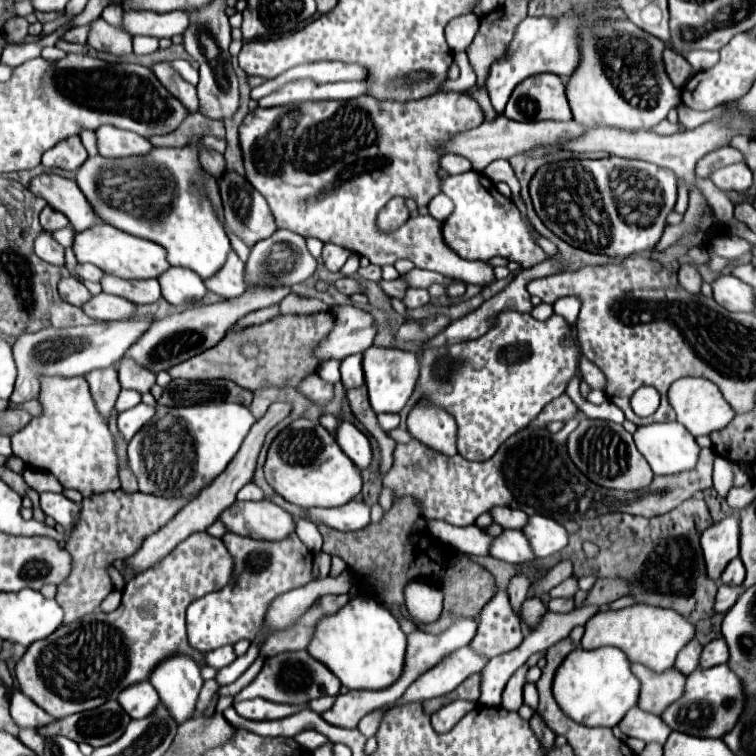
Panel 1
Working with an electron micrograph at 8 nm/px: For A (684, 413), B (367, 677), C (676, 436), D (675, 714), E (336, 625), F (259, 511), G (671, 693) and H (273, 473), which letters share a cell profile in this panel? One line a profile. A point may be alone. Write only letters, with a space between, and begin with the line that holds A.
A
B E
C
D
F
G
H

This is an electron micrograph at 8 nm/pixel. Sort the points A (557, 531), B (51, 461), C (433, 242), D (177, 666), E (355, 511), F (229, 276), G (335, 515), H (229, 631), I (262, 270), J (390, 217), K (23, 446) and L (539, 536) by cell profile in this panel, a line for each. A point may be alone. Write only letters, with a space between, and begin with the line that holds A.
A L
B K
C
D
E G
F
H
I
J

